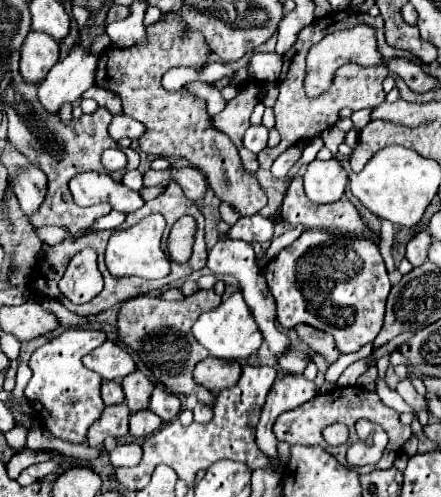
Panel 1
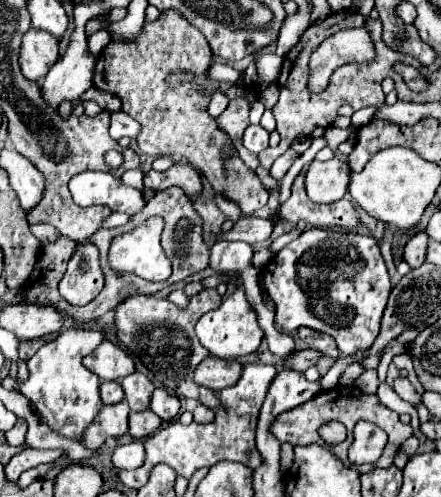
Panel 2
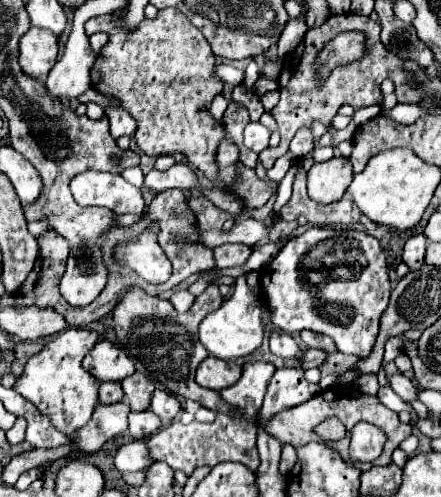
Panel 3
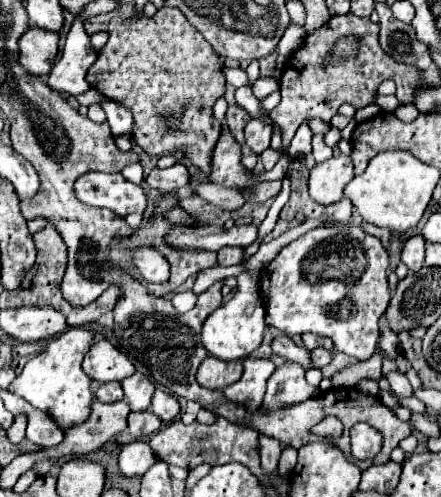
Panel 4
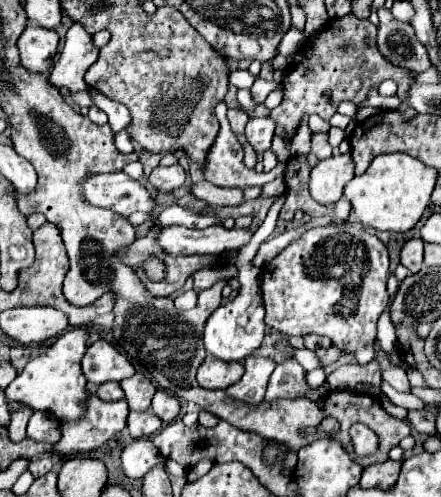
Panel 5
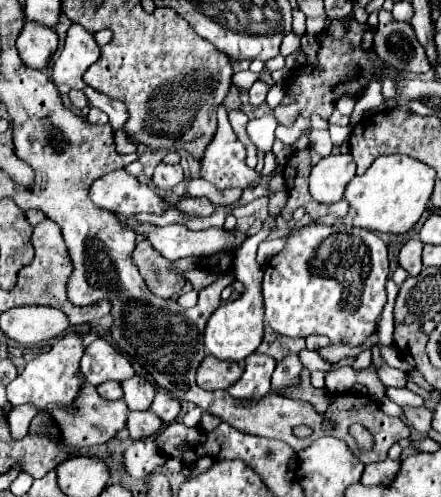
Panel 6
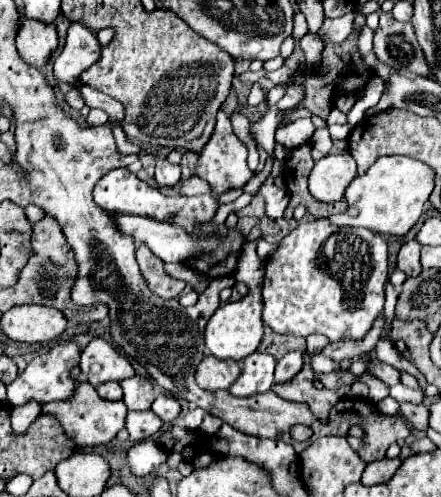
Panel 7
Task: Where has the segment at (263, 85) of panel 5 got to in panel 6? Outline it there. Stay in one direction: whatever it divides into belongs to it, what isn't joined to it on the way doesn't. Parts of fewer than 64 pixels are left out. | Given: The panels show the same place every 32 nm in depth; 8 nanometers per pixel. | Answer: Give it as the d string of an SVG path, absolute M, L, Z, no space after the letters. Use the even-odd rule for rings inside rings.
M257 80L249 89L249 102L252 106L258 106L265 102L266 96L272 86L261 80Z

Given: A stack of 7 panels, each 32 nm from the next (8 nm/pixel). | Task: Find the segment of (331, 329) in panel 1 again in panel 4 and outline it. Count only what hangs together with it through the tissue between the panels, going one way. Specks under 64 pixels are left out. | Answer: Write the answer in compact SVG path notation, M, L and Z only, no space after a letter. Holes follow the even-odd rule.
M358 224L320 226L290 242L262 270L260 288L266 306L266 324L288 336L314 332L334 340L336 350L368 360L378 342L378 320L388 308L391 294L388 283L388 254L378 238L366 234Z

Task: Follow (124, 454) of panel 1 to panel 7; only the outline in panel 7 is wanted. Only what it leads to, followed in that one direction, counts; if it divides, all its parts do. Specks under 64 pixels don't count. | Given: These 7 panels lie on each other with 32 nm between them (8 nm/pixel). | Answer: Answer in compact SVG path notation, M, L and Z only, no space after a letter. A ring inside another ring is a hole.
M144 440L136 442L128 450L128 466L134 476L142 478L146 474L152 474L160 464L164 464L168 458L168 452L158 446L154 440Z

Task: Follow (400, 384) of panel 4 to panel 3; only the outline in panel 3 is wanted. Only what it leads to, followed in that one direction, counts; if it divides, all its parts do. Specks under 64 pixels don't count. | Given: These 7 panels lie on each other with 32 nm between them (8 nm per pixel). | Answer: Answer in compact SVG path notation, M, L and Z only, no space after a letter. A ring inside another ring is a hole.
M396 374L392 380L390 380L390 386L392 390L406 402L412 402L418 398L418 390L414 388L414 384L404 376L404 374Z

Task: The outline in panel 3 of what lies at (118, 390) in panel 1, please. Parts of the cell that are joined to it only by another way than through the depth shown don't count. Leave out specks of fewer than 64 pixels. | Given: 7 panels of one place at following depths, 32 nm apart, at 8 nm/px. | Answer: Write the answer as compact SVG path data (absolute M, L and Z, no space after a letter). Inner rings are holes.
M100 382L98 396L100 396L102 404L114 404L114 402L124 400L124 392L122 392L120 382Z

